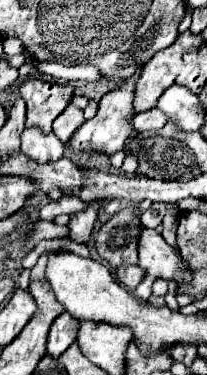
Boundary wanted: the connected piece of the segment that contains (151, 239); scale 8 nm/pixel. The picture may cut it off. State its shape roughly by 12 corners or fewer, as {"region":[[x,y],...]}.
{"region":[[141,228],[139,266],[147,272],[137,300],[151,296],[157,276],[191,280],[189,266],[157,230]]}

